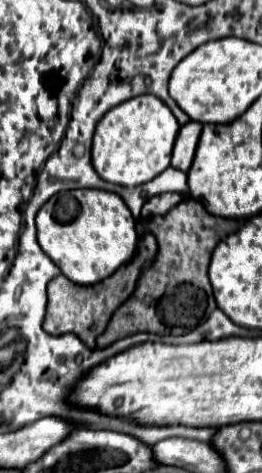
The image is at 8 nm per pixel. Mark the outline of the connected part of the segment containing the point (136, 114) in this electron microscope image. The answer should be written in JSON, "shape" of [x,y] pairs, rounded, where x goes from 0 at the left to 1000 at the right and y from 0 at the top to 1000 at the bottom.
{"shape":[[[542,199],[412,233],[366,262],[351,292],[351,351],[405,385],[534,393],[649,351],[656,309],[687,266],[649,228],[580,199]]]}

